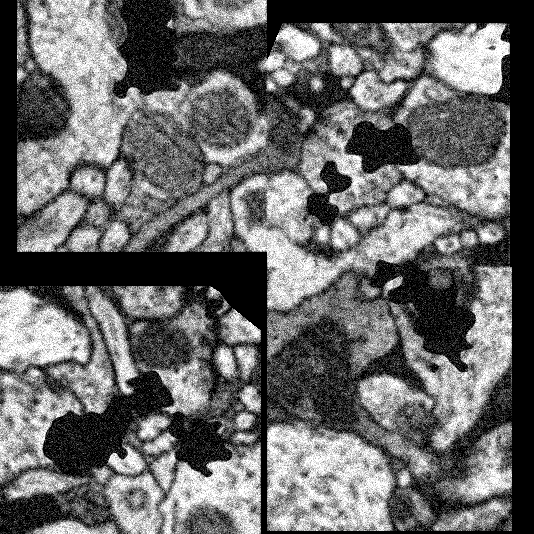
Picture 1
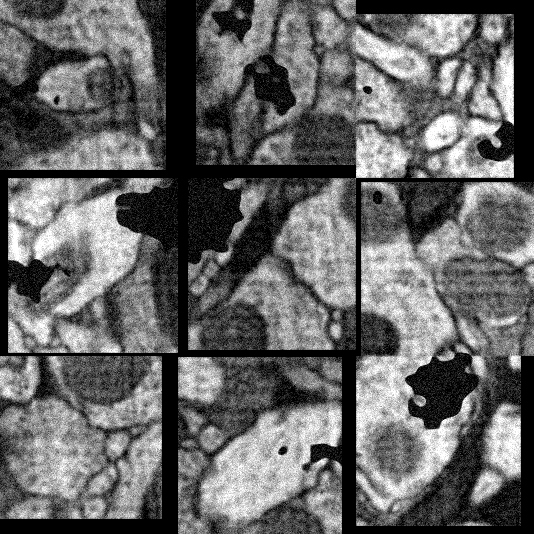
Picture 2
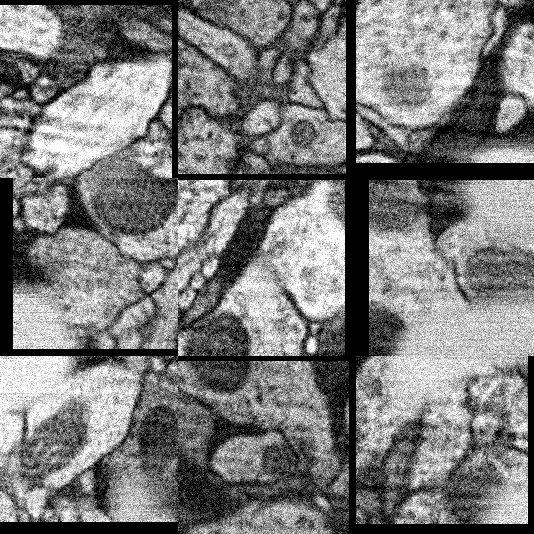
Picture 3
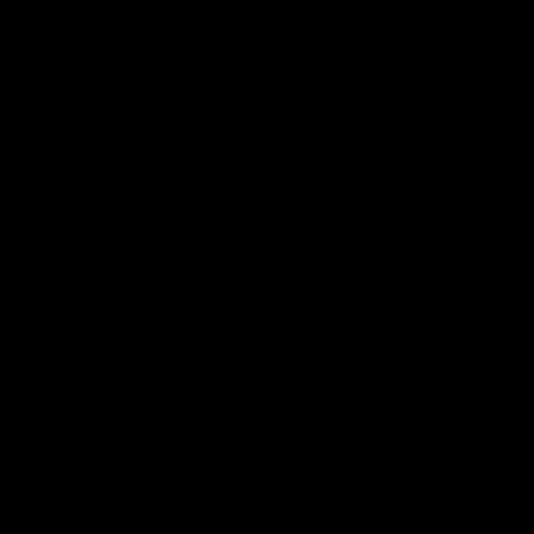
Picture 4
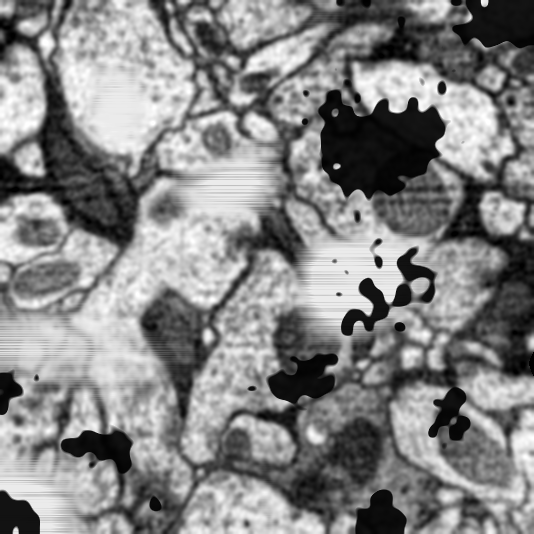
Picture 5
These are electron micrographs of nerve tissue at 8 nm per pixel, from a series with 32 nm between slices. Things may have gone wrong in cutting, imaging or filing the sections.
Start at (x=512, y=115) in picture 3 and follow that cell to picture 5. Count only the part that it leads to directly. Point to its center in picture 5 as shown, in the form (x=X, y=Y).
(x=28, y=160)

